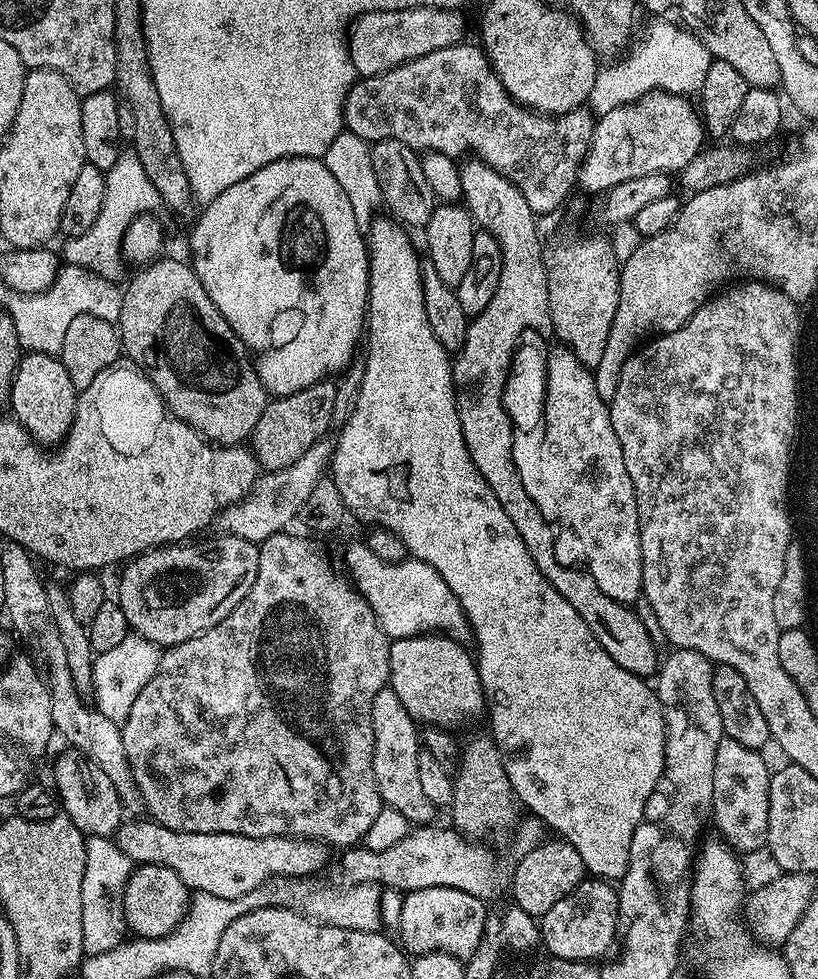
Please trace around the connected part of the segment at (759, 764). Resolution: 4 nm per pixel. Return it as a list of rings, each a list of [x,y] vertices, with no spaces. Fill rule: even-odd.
[[[724,739],[714,754],[714,794],[710,809],[711,823],[716,823],[719,839],[733,852],[756,852],[768,842],[768,815],[770,814],[770,767],[754,748]]]

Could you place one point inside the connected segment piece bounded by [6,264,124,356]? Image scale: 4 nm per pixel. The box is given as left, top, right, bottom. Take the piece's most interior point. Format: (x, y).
(42, 318)

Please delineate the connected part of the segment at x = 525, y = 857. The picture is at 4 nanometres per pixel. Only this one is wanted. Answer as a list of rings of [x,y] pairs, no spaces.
[[[562,839],[550,840],[541,842],[537,848],[523,853],[519,857],[516,869],[510,872],[511,903],[537,918],[544,916],[546,910],[550,910],[556,903],[562,902],[562,898],[566,898],[586,876],[586,869],[578,850],[574,850],[574,846]]]

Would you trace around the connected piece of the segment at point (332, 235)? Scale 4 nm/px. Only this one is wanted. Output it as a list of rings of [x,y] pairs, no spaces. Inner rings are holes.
[[[301,154],[269,160],[268,164],[250,178],[242,178],[242,182],[231,184],[230,190],[218,194],[218,198],[207,201],[203,205],[204,213],[196,220],[192,228],[192,257],[190,263],[196,276],[202,282],[206,294],[210,294],[210,302],[218,306],[218,314],[226,318],[230,330],[242,341],[244,347],[254,357],[256,373],[262,382],[264,391],[273,397],[289,396],[298,390],[306,390],[306,386],[314,386],[319,380],[327,380],[343,373],[357,355],[356,343],[361,343],[362,333],[366,328],[368,310],[368,245],[366,236],[354,218],[354,210],[342,186],[330,170],[326,170],[323,159],[312,154]]]

